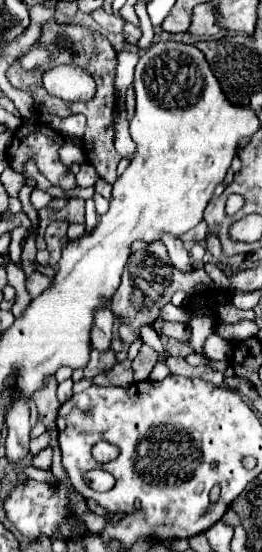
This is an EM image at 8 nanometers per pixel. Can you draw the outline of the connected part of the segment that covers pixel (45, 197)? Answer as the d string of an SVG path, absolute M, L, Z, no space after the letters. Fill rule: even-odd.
M35 189L30 197L31 204L37 211L45 208L52 199L48 193L38 189Z

